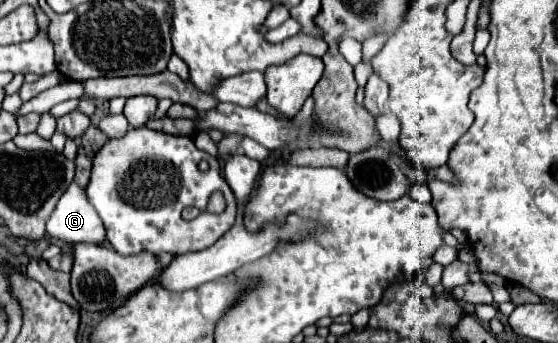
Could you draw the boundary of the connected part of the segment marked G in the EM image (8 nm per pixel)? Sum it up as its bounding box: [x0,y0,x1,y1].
[45,184,105,242]

